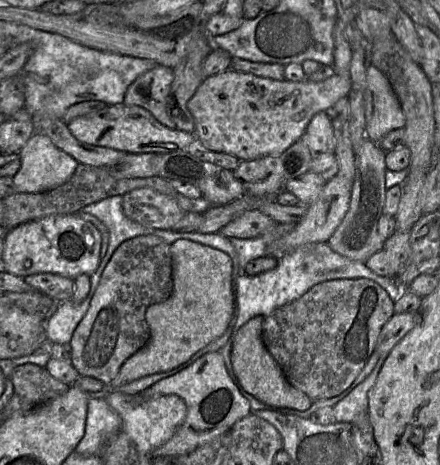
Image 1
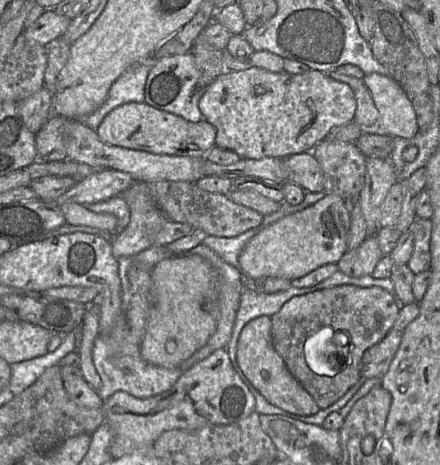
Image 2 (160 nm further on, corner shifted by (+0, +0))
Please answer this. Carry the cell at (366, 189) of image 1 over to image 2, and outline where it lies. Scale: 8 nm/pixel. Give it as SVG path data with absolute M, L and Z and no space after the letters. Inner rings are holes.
M370 234L357 248L347 250L337 265L340 271L351 277L371 276L382 256L377 234Z

